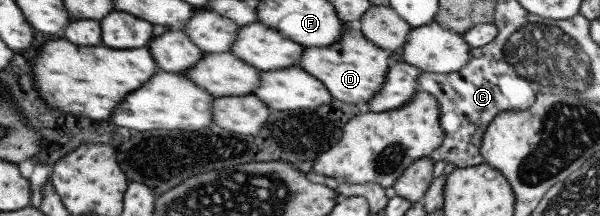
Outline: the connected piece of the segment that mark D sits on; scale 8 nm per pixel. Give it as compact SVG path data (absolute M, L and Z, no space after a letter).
M352 21L343 31L343 39L340 39L339 43L330 47L306 47L307 51L299 66L321 80L334 99L366 105L383 90L383 84L387 83L387 76L390 75L391 65L396 62L392 56L388 56L386 49L368 40L361 28L360 21Z

